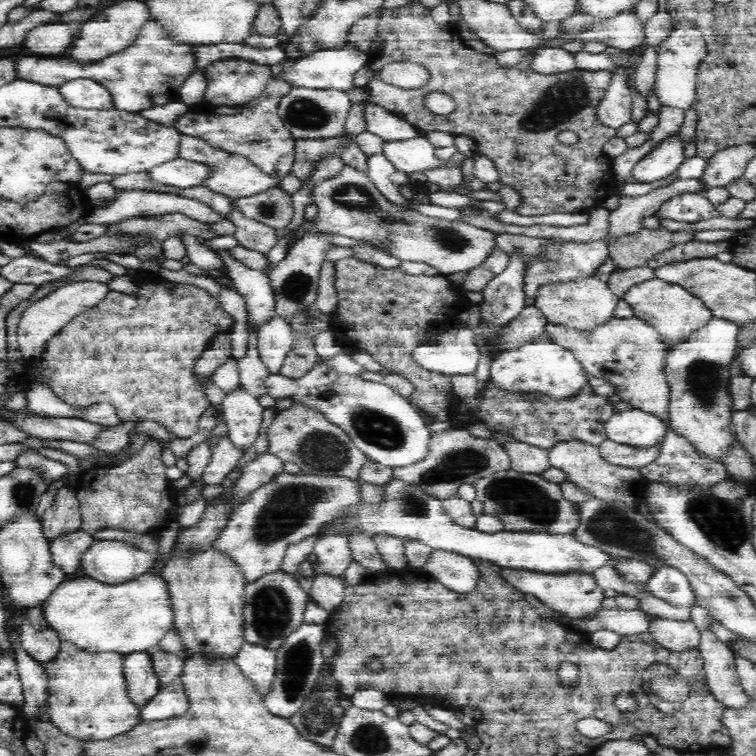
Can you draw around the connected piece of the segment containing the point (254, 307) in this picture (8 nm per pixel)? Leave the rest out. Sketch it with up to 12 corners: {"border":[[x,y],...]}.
{"border":[[213,250],[246,301],[246,331],[278,316],[269,270],[240,263],[232,250]]}

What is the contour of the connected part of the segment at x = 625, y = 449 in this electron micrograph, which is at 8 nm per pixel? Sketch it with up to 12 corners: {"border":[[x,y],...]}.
{"border":[[608,439],[598,444],[602,460],[627,469],[640,469],[659,455]]}

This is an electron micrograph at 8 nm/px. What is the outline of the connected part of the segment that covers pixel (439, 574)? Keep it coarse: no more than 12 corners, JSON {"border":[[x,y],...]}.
{"border":[[432,548],[423,571],[450,590],[474,588],[478,571],[459,552]]}

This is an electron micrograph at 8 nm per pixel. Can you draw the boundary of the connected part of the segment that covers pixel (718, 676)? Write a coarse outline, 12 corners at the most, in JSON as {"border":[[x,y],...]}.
{"border":[[710,628],[699,647],[714,697],[728,709],[749,701],[737,658]]}

